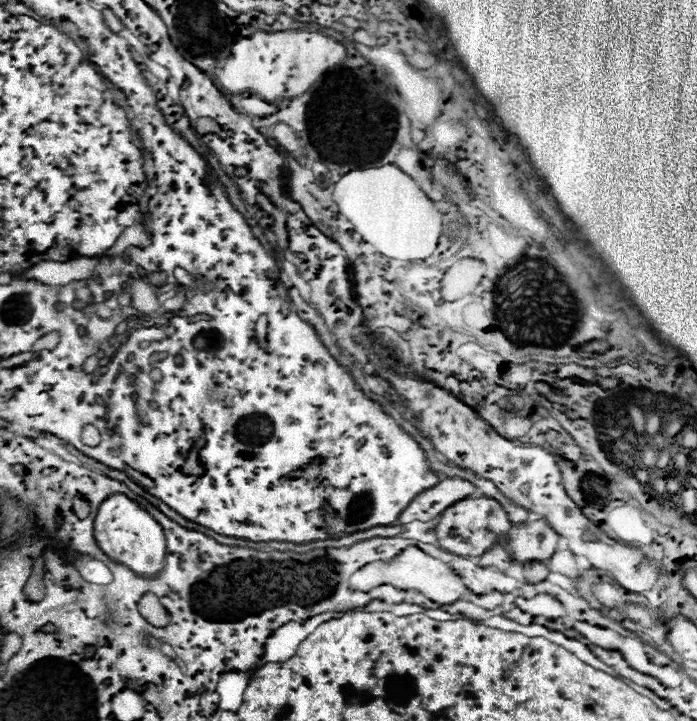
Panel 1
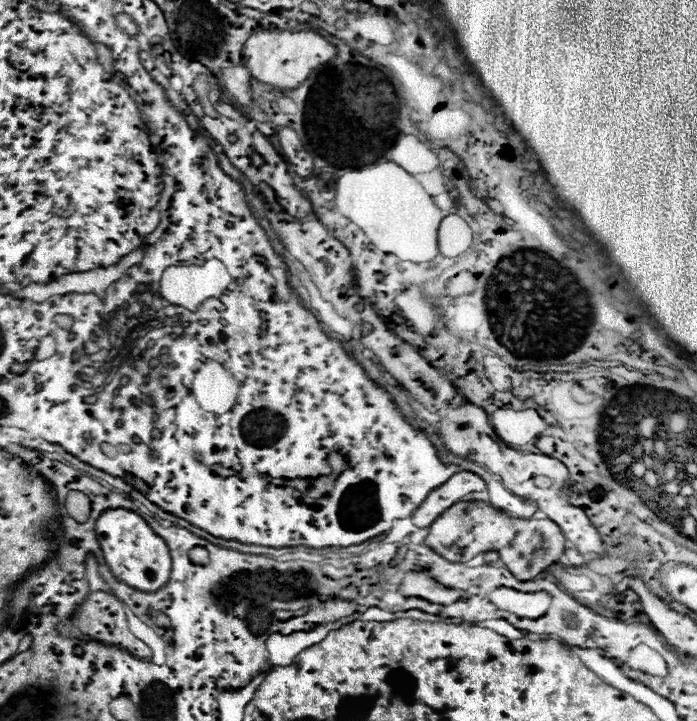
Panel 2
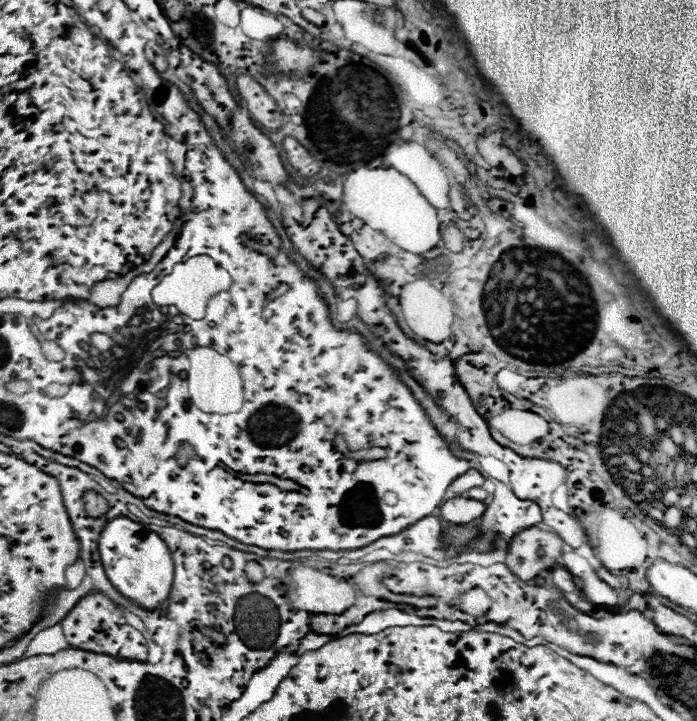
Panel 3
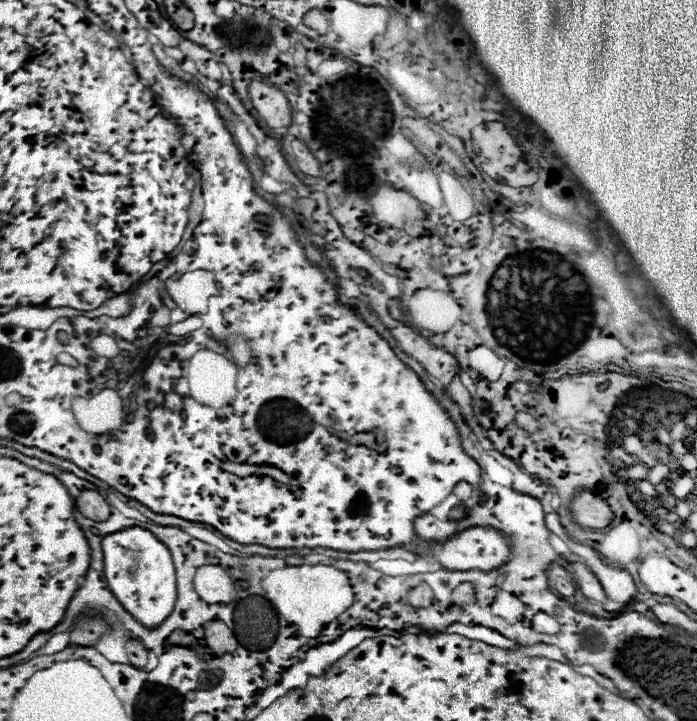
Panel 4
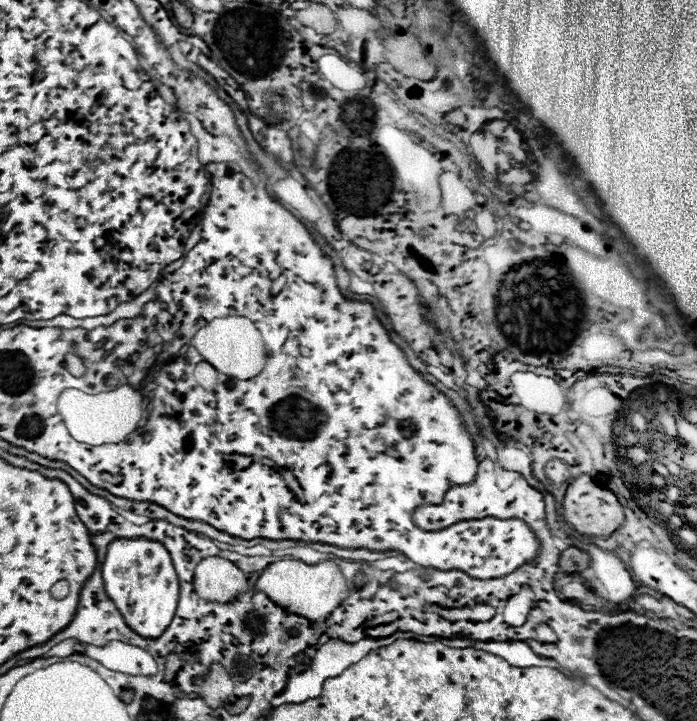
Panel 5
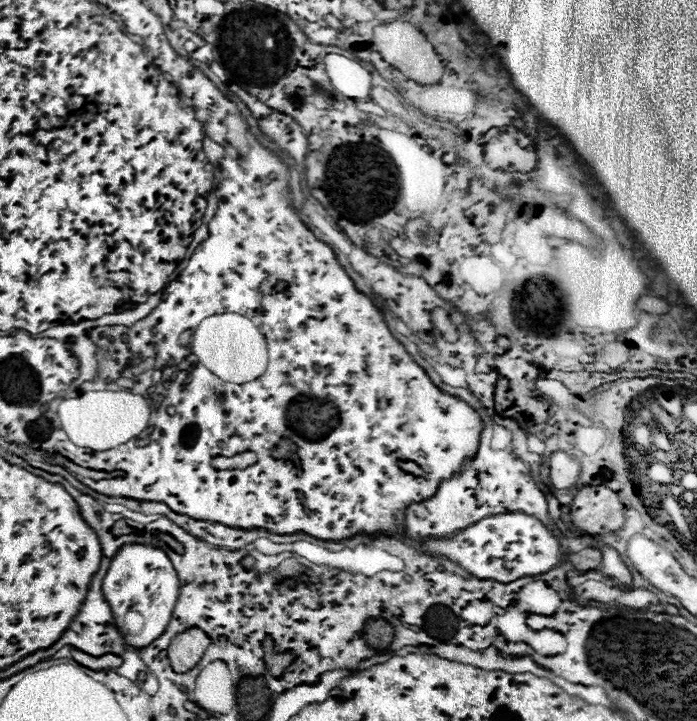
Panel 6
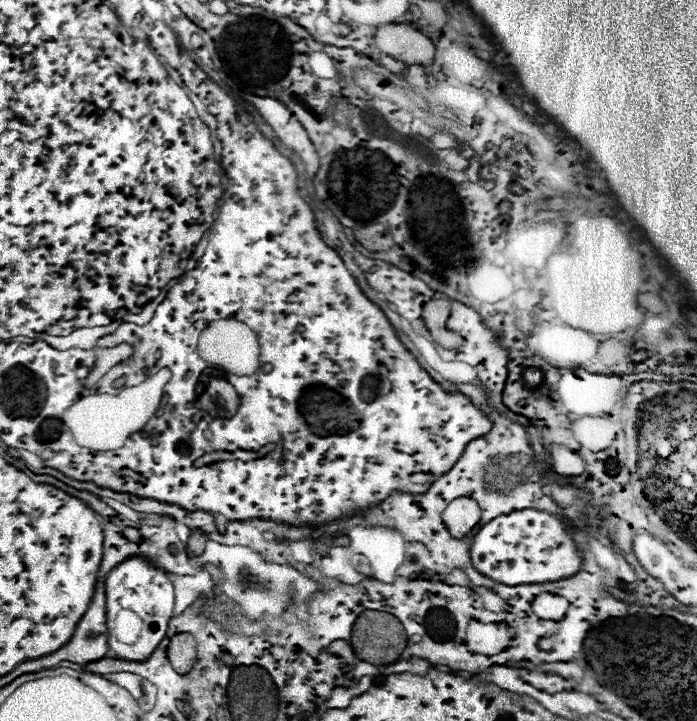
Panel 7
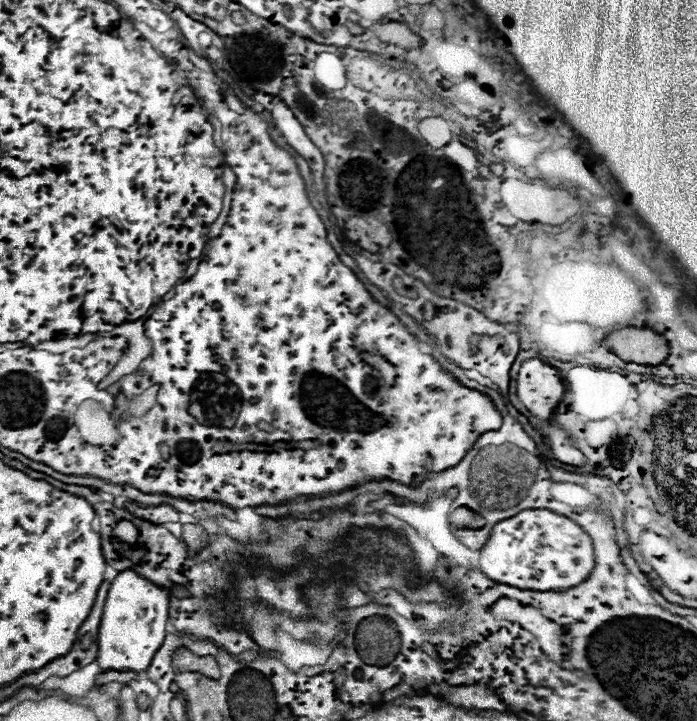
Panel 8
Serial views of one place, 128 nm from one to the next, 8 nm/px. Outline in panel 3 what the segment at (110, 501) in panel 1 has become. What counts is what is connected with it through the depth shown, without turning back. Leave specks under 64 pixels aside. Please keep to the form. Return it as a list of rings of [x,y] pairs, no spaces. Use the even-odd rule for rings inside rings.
[[[118,516],[104,524],[98,548],[106,576],[120,594],[144,608],[156,608],[166,600],[174,580],[174,560],[168,546],[156,532],[148,532],[142,524],[132,522],[126,516]]]

